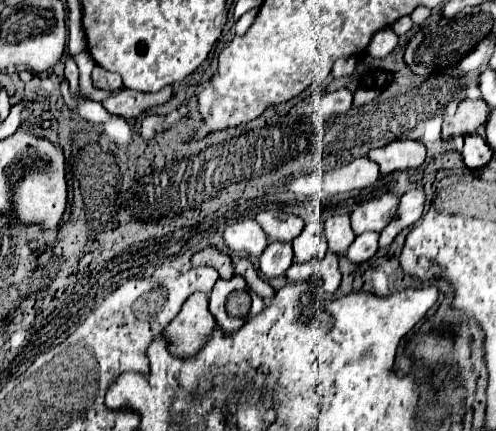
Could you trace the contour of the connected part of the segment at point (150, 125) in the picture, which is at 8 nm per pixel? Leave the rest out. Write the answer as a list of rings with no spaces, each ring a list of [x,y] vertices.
[[[146,115],[146,117],[142,119],[142,129],[140,129],[142,137],[144,137],[144,139],[150,139],[150,137],[154,137],[158,131],[160,131],[160,117],[158,117],[158,115]]]

